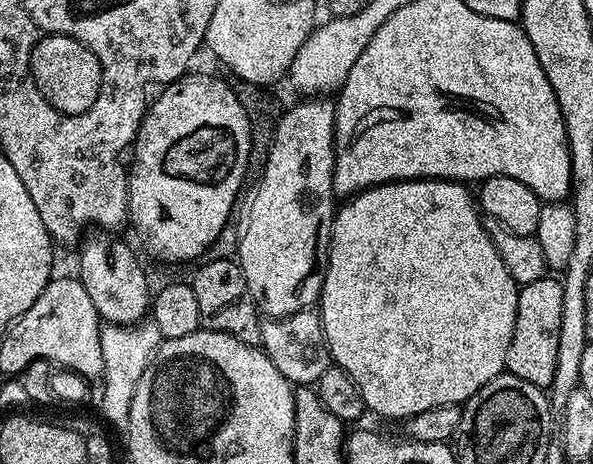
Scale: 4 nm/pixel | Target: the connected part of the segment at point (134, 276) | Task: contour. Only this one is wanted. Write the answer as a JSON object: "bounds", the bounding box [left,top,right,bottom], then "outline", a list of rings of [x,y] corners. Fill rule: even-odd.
{"bounds":[78,232,150,324],"outline":[[[100,232],[96,238],[87,240],[79,249],[80,272],[78,278],[82,286],[86,286],[86,294],[90,294],[90,302],[94,302],[94,310],[98,310],[101,321],[109,324],[139,324],[149,315],[150,312],[150,291],[147,284],[145,265],[140,265],[136,252],[124,240],[119,240],[119,235]]]}

